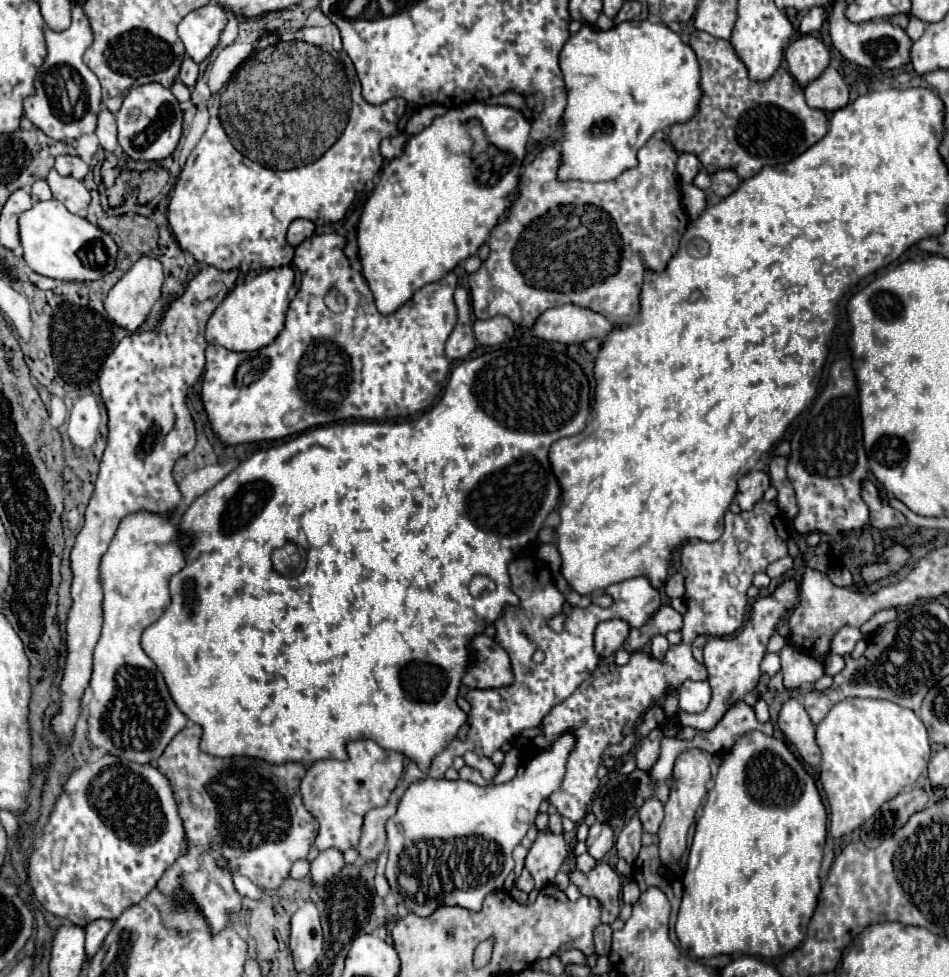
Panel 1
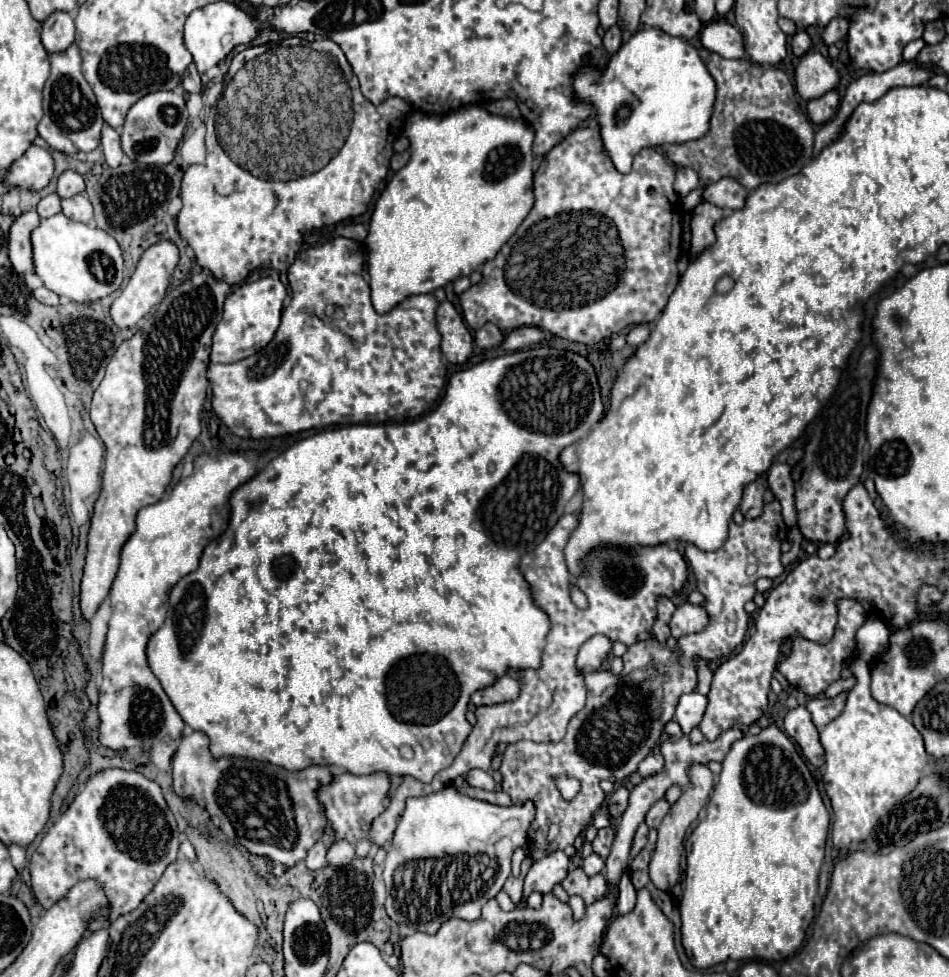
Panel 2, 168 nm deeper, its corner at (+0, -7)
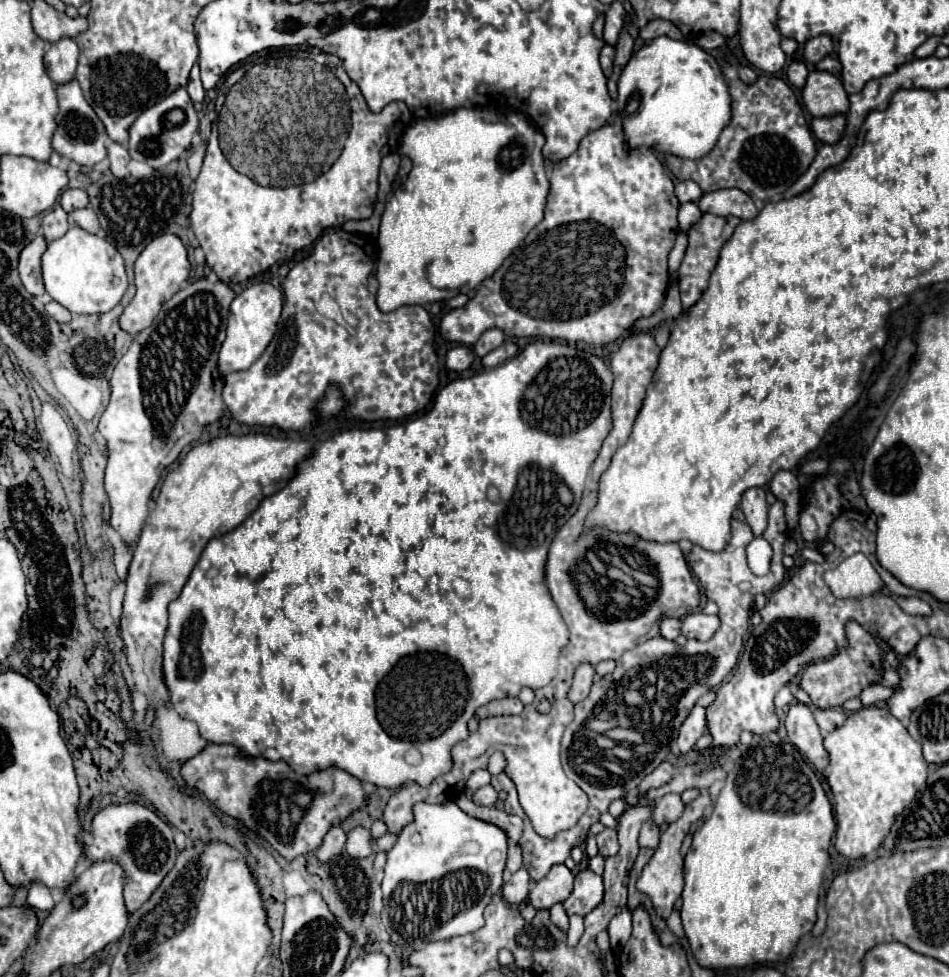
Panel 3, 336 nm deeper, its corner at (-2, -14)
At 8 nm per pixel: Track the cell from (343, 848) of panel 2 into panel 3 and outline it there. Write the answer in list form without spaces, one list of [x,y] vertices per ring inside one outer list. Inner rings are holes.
[[[355,827],[355,829],[347,835],[345,853],[351,855],[353,859],[365,859],[367,855],[371,855],[371,853],[373,853],[373,841],[371,841],[369,829],[365,829],[365,827]]]

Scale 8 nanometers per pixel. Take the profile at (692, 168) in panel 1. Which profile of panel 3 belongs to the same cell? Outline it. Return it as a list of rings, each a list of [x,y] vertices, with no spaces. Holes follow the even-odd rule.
[[[677,181],[675,195],[681,203],[687,203],[687,201],[699,201],[703,191],[695,181]]]

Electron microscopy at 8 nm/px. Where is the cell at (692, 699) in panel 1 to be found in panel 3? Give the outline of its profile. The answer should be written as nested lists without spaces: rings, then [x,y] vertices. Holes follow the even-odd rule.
[[[695,705],[687,719],[683,721],[681,729],[679,729],[679,737],[677,737],[677,747],[681,753],[687,753],[695,747],[695,741],[705,733],[707,725],[705,725],[705,707]]]

